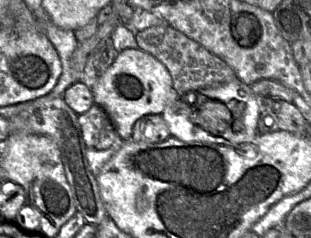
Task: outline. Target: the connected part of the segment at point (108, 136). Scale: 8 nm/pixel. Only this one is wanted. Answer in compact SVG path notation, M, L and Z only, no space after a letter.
M96 103L87 112L78 115L78 122L87 148L90 147L96 150L108 149L116 141L117 137L120 137L108 114Z

